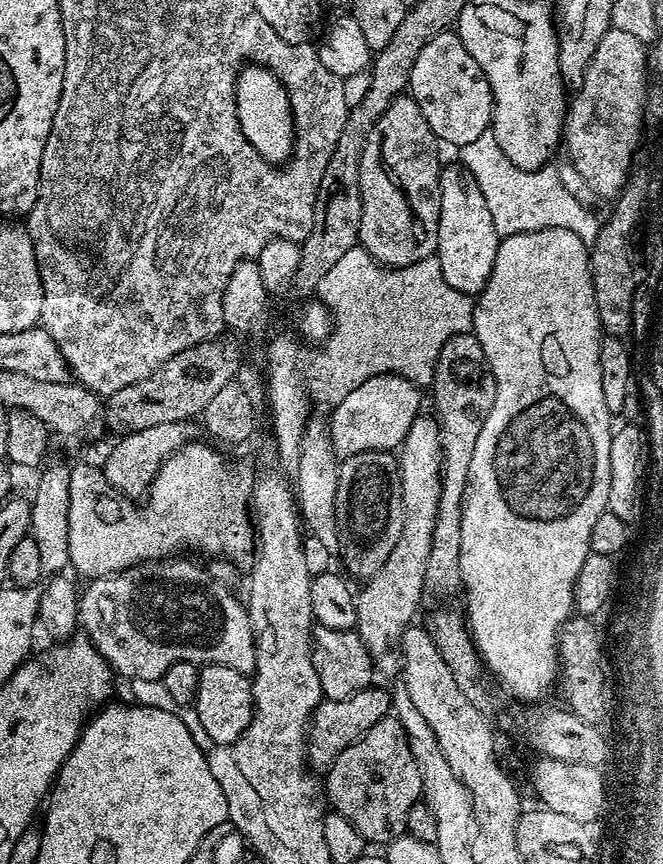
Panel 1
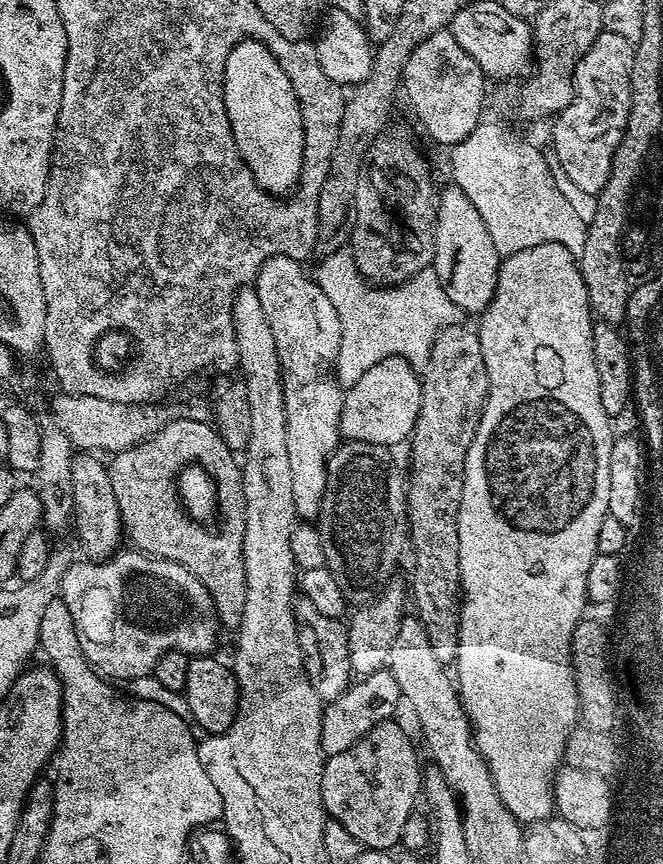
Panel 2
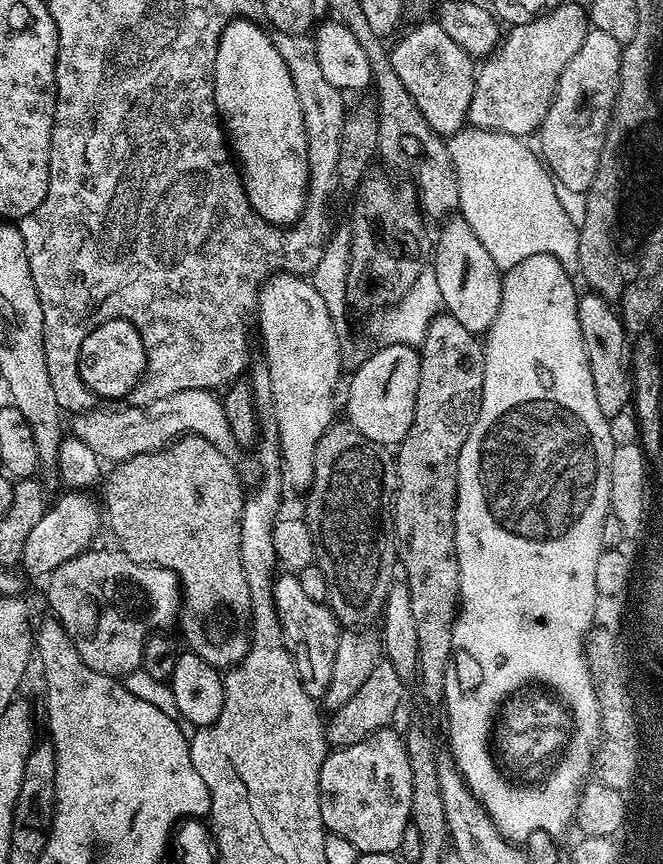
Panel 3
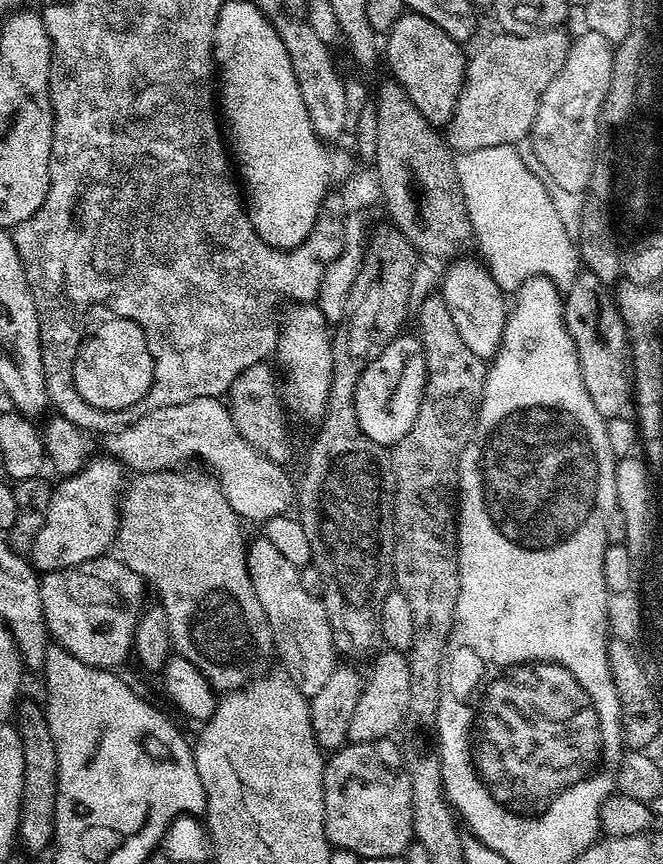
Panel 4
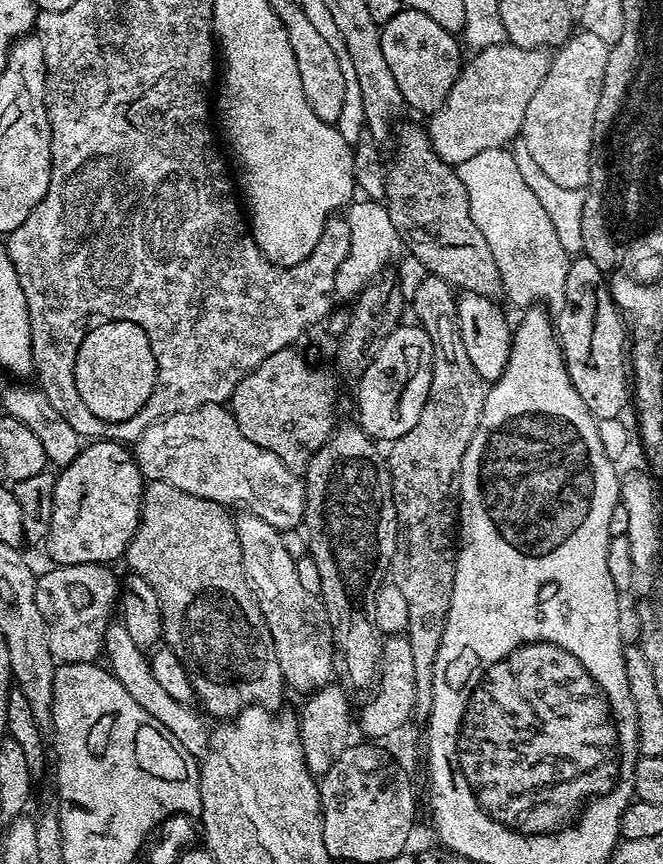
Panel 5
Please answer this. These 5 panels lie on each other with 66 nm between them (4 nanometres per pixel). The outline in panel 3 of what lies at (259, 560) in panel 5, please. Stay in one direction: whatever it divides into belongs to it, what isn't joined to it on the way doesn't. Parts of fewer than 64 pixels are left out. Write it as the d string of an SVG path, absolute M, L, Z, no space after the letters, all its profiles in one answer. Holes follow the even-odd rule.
M277 575L272 586L276 617L280 620L280 629L284 632L284 644L294 658L306 694L320 698L330 686L334 674L334 654L338 654L342 625L336 621L336 616L327 603L319 604L307 594L302 594L299 575L284 575L286 576Z

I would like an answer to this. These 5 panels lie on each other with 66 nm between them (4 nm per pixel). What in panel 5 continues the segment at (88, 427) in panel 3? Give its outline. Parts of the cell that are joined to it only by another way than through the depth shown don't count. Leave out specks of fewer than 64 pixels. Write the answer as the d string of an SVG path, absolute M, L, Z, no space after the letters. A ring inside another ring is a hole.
M207 404L154 421L134 443L134 455L145 481L166 482L186 494L252 512L262 518L262 522L270 522L270 526L281 530L299 529L304 523L303 479L291 472L282 458L270 454L270 450L262 450L262 446L254 446L254 442L250 442L246 434L238 430L238 422L224 404Z

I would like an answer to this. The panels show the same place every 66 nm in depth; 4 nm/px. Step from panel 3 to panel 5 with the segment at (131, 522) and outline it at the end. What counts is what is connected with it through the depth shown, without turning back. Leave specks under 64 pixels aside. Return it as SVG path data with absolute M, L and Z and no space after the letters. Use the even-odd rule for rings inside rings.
M151 481L140 502L140 525L128 544L127 560L132 567L129 569L146 578L150 590L158 594L164 627L163 643L178 654L192 683L195 699L198 704L200 700L199 707L209 717L231 718L243 708L253 706L269 710L281 707L280 699L286 693L284 675L278 666L278 654L274 654L274 642L266 618L244 573L242 546L238 542L233 513L225 505L186 494L166 482Z

